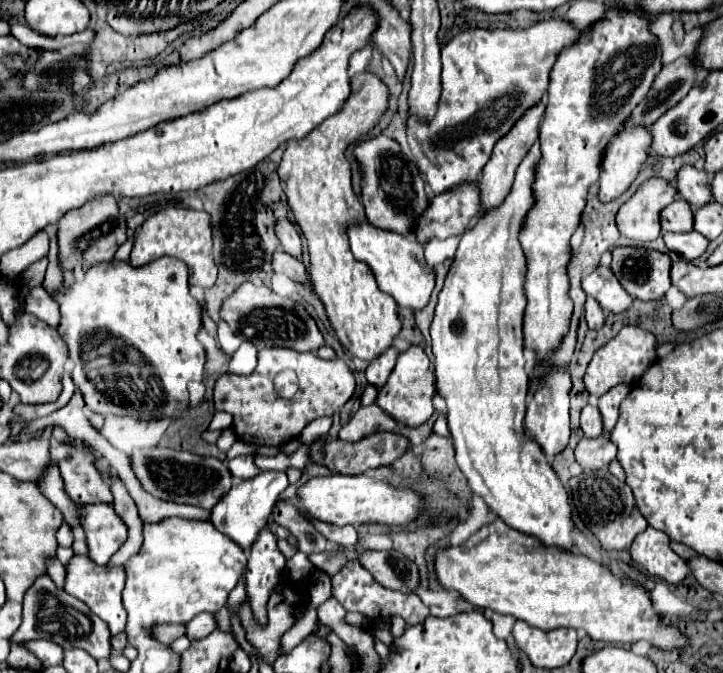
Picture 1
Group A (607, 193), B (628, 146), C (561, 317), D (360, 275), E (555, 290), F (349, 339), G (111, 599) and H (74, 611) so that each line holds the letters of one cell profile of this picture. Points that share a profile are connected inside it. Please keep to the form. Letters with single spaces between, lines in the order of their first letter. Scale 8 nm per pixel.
A B
C E
D F
G
H

